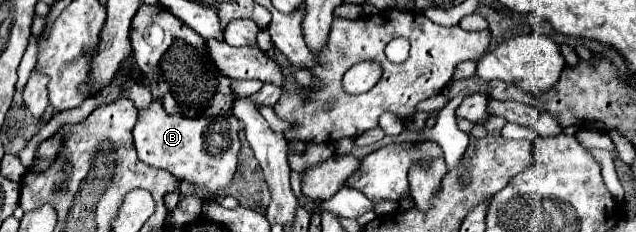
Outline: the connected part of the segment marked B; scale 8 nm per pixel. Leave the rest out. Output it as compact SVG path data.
M154 99L150 109L142 109L138 113L138 121L134 127L134 143L136 143L136 151L142 163L156 167L156 169L164 169L182 181L194 183L196 189L208 191L210 193L208 201L212 201L214 195L220 195L222 189L232 181L232 175L238 165L238 151L240 151L238 119L232 113L228 113L228 117L196 117L196 119L170 115L164 111L160 99Z

